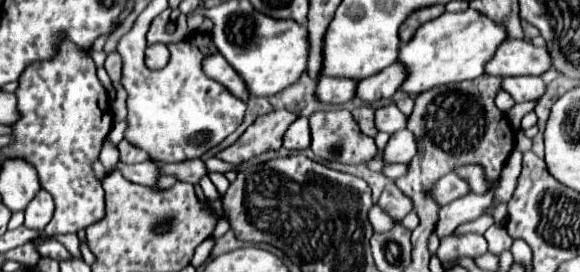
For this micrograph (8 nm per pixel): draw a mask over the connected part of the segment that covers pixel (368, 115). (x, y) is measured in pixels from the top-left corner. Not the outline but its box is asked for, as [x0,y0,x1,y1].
[354,107,378,137]

